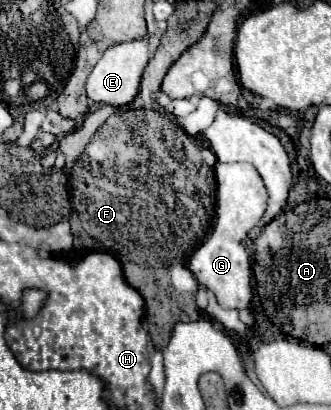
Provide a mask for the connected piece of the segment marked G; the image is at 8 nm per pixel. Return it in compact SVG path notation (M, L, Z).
M216 163L216 225L212 235L192 255L188 267L200 285L214 291L218 303L224 309L244 309L252 299L250 285L250 255L246 251L248 231L258 225L266 211L268 193L260 173L250 163Z

